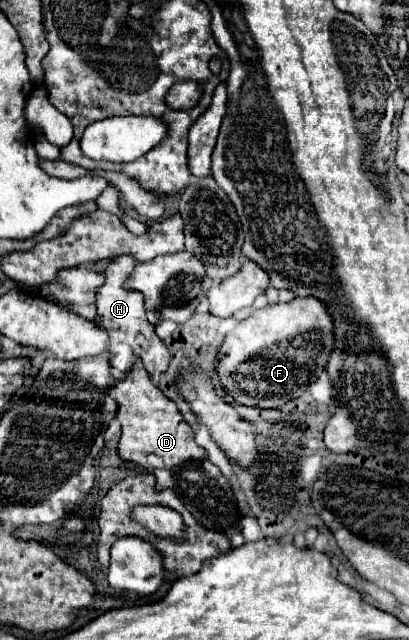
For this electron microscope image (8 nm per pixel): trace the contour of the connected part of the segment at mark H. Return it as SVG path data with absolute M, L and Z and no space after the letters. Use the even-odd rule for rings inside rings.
M121 255L121 257L111 259L107 263L107 267L103 271L105 283L97 291L97 319L95 319L95 327L109 335L109 341L111 341L111 347L109 347L111 365L119 373L129 371L131 363L135 361L135 357L141 357L145 369L151 375L157 375L157 373L163 373L167 369L167 365L169 365L169 351L163 345L163 341L155 335L155 327L147 319L143 295L139 291L125 289L125 283L127 283L127 279L131 279L133 269L135 269L135 259L131 255Z

